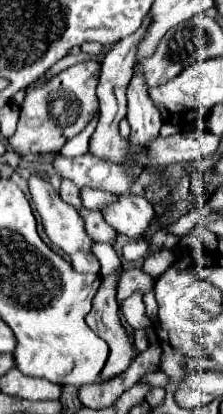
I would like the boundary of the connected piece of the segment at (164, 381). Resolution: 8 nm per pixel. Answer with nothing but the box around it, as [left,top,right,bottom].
[141,370,169,388]

